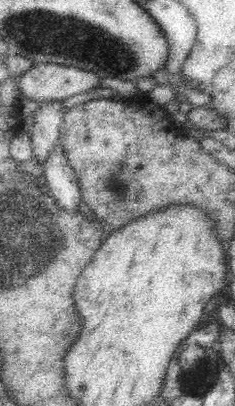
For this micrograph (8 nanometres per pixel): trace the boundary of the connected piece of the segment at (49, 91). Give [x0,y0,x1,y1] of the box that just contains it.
[17,63,102,101]

